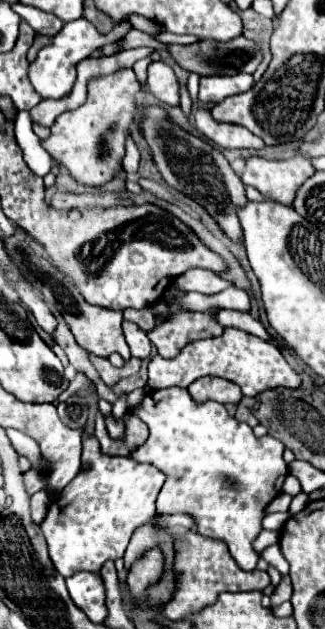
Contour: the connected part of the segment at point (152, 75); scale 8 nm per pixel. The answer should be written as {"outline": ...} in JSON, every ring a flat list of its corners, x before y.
{"outline":[[153,61,149,65,147,77,149,91,167,105,179,105,179,83,173,69,163,61]]}

